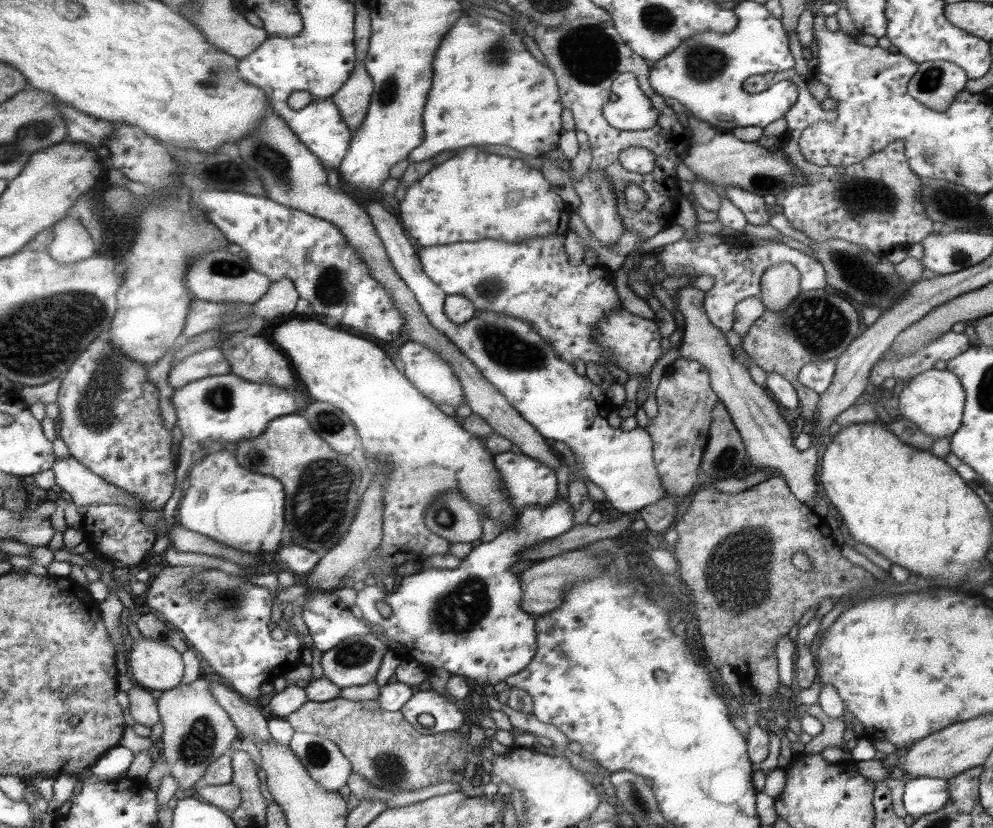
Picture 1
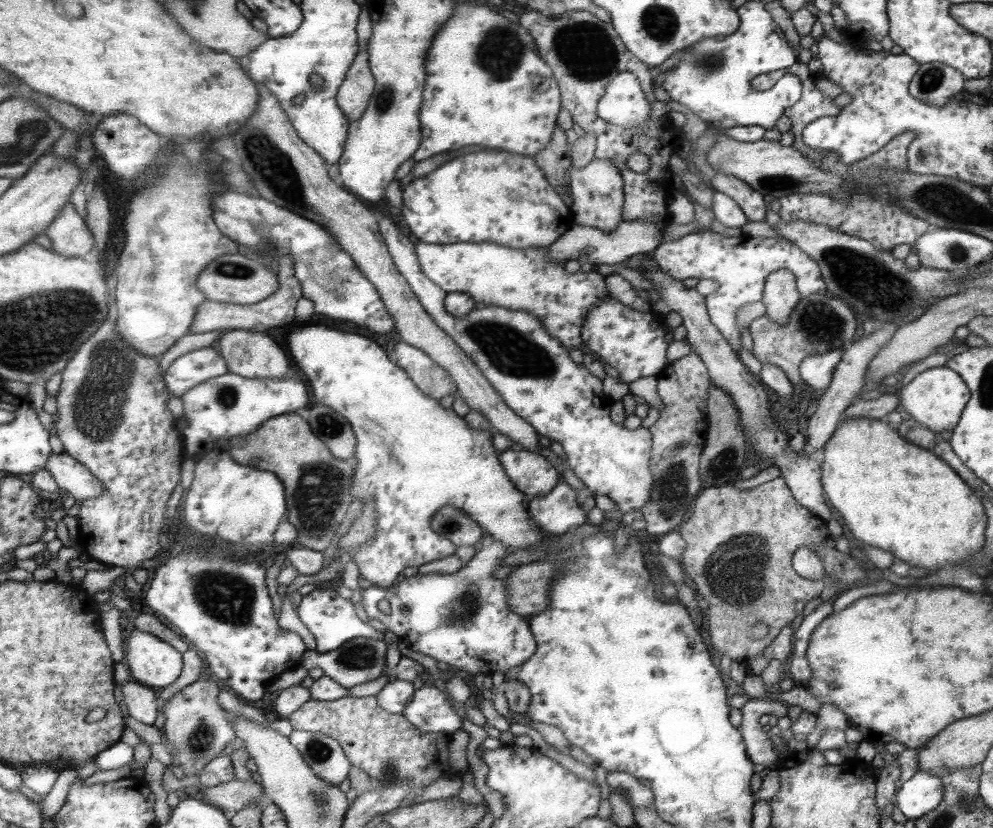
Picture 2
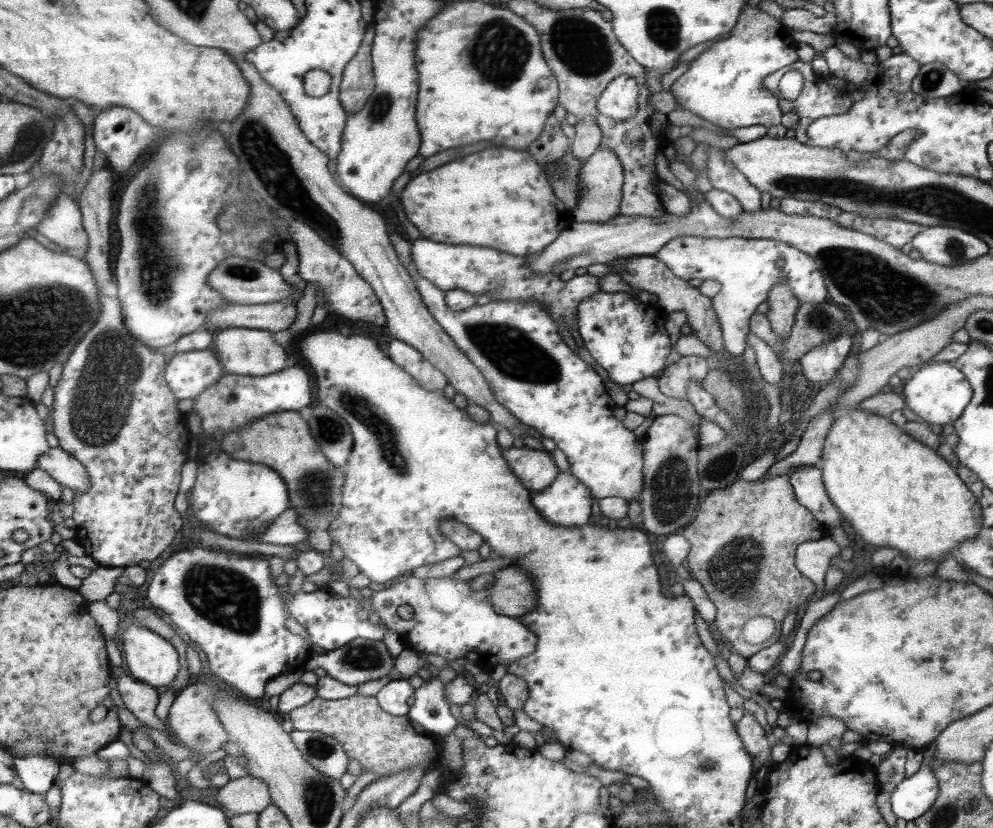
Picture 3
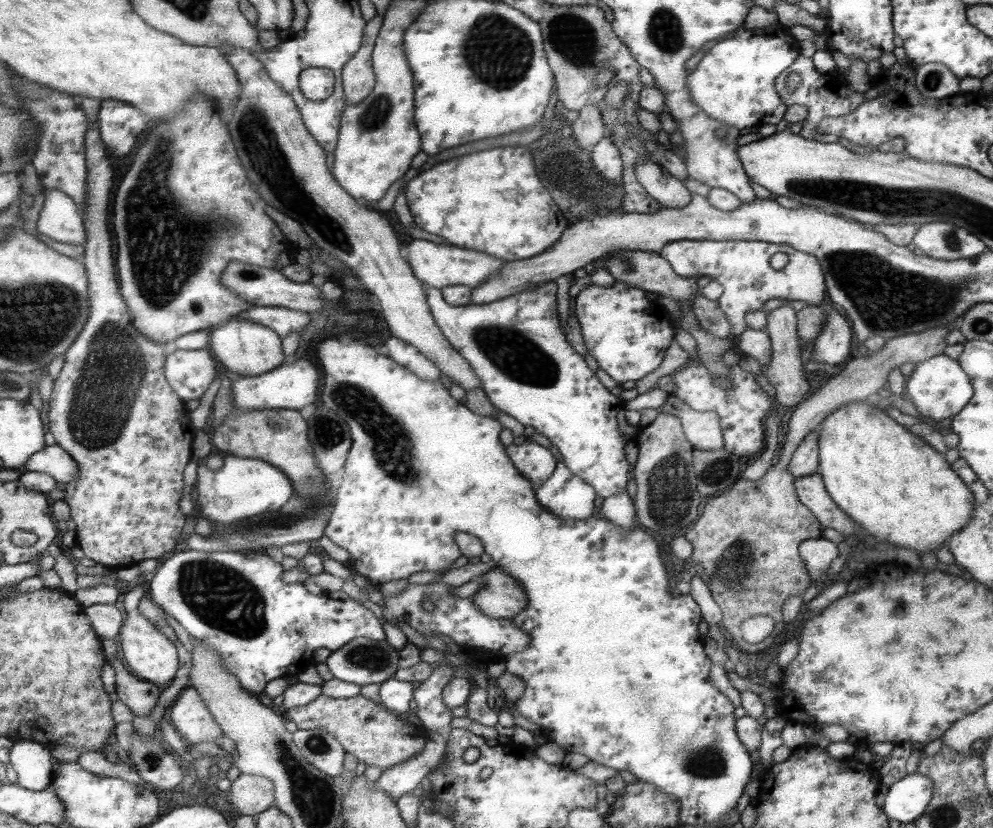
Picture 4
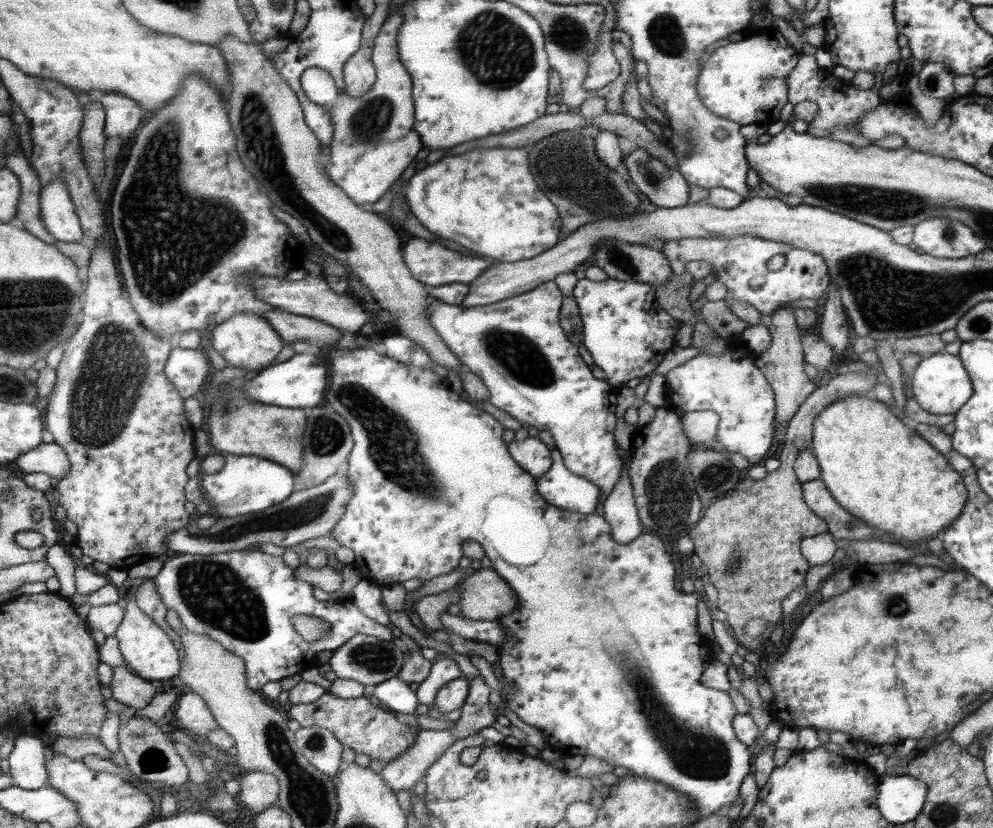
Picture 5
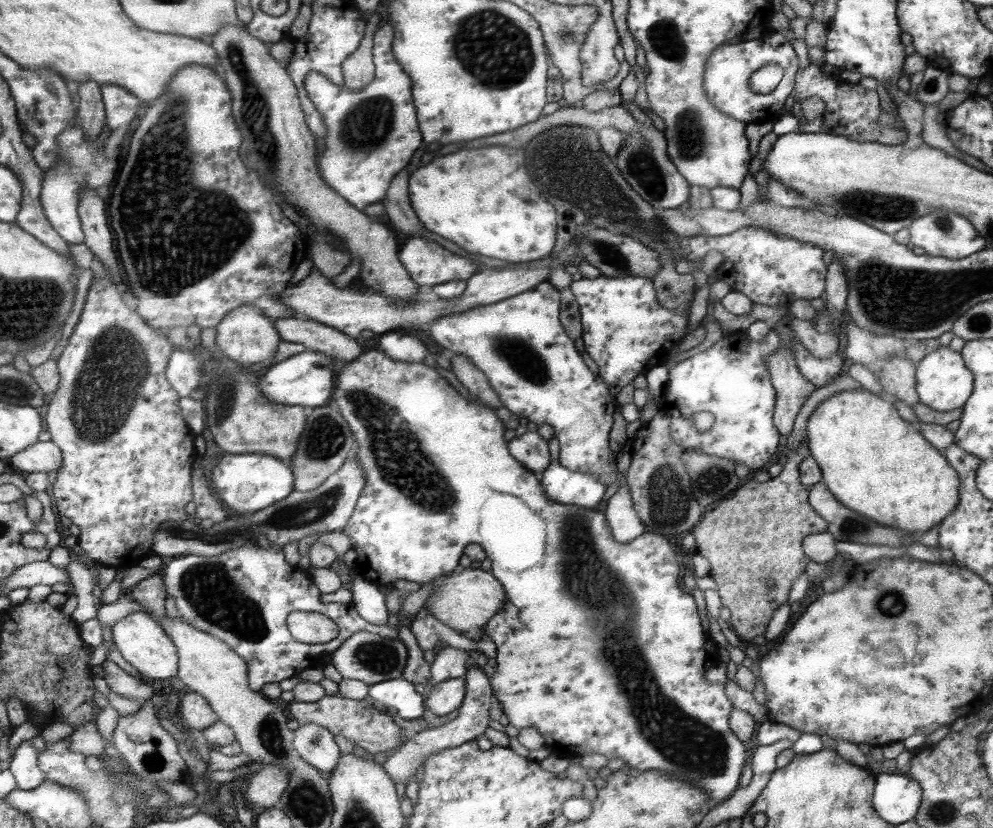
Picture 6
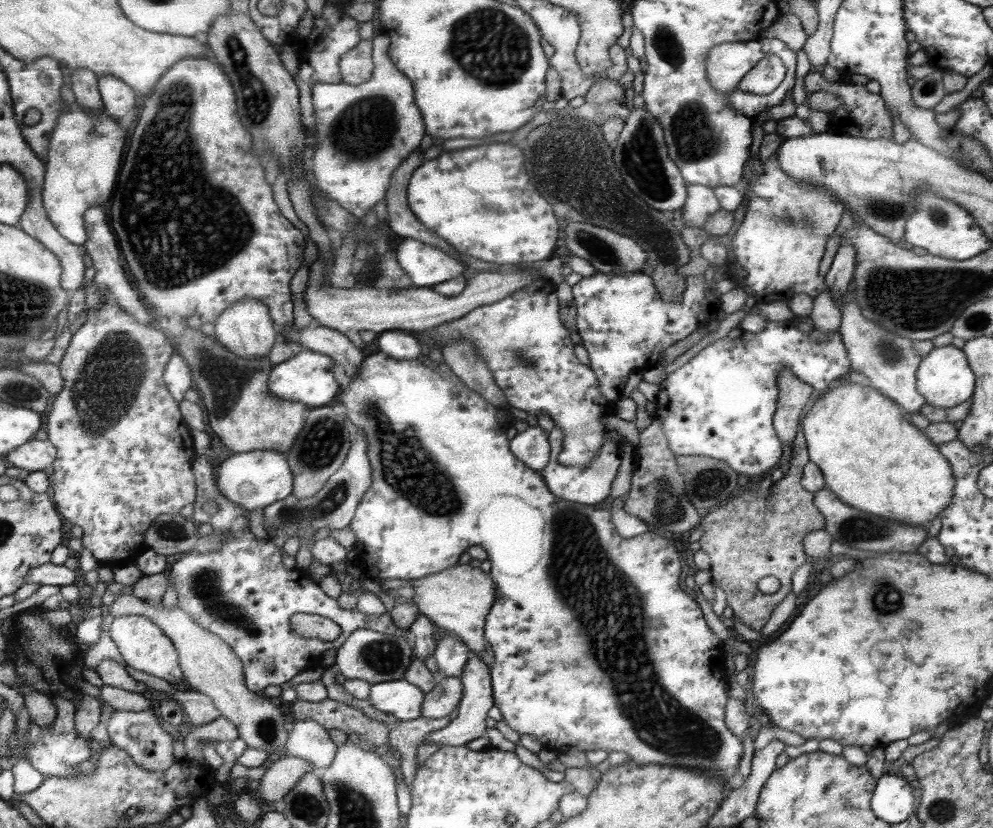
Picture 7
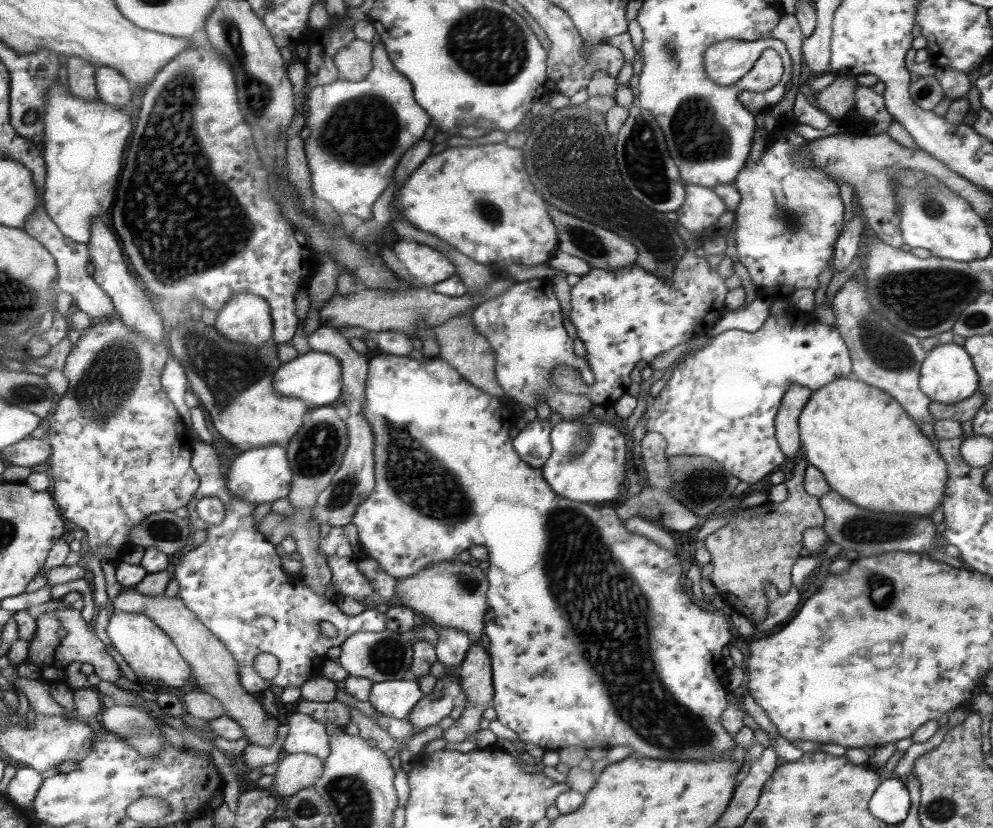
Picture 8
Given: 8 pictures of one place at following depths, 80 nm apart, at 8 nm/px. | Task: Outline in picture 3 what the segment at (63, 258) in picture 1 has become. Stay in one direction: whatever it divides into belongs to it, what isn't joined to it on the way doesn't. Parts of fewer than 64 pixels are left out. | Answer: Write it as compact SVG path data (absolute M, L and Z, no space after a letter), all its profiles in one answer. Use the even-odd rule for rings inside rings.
M64 191L58 196L48 217L38 226L37 232L50 239L65 250L83 250L87 252L90 247L90 236L84 227L82 208L79 202L73 200L69 191Z

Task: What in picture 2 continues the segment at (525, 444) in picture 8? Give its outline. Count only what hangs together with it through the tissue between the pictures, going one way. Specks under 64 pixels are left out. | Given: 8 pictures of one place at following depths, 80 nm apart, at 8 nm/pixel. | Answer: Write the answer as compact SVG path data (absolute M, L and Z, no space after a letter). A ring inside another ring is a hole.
M527 450L501 453L501 462L507 477L513 481L519 493L523 494L524 506L537 498L549 495L557 484L555 468L537 453Z

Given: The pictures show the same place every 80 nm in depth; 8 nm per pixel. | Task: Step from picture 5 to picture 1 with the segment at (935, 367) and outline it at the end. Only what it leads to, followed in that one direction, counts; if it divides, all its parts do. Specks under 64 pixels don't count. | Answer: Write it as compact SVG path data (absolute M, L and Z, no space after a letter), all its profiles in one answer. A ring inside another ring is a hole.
M927 370L907 380L898 394L897 410L900 418L915 424L921 433L933 438L951 437L962 424L962 408L965 406L965 392L962 383L954 373L946 370Z

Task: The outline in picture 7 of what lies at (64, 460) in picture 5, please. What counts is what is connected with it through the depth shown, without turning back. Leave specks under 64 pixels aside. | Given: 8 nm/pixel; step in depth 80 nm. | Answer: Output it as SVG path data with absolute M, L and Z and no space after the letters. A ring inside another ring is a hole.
M31 440L5 456L9 465L23 468L29 473L45 470L57 461L58 449L48 440Z

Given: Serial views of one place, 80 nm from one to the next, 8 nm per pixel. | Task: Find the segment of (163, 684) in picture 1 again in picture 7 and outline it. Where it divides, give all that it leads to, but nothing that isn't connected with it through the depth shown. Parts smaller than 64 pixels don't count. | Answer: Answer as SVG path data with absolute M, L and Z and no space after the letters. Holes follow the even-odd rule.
M129 615L115 618L111 627L111 636L122 652L126 664L166 680L169 684L177 687L182 680L182 669L178 665L178 651L162 629L146 616Z

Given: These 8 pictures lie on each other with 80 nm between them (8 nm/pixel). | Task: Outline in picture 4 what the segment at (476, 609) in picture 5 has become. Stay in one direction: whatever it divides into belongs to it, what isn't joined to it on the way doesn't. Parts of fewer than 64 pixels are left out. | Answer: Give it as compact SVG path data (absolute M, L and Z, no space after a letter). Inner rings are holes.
M494 568L479 579L481 588L469 598L487 616L511 619L528 606L522 585L501 570Z

